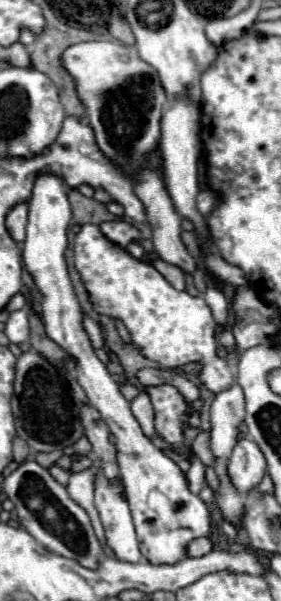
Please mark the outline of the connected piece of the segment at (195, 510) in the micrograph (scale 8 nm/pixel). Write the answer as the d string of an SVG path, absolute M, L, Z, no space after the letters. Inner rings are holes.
M56 174L38 176L32 200L28 202L28 226L22 260L26 270L32 274L36 290L40 292L42 324L50 340L66 350L76 360L76 380L84 388L88 402L102 414L110 432L116 438L118 466L126 486L126 498L132 510L134 528L140 542L140 552L150 564L176 564L184 558L184 550L190 540L206 536L210 538L210 512L206 504L188 490L184 472L164 456L142 432L140 424L130 412L130 402L122 396L118 384L112 380L108 368L100 362L94 346L82 326L82 308L76 300L68 266L66 266L66 230L70 224L70 202L68 188Z

